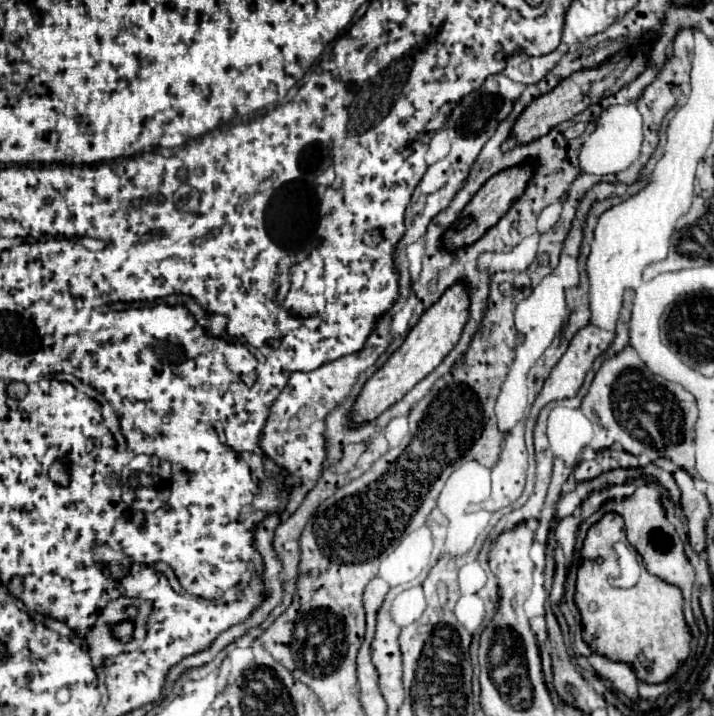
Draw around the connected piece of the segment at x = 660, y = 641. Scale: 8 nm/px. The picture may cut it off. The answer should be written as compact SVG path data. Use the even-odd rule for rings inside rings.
M612 511L594 523L586 533L574 593L584 625L582 637L596 653L632 665L640 681L662 683L680 667L682 659L688 659L690 655L692 635L682 613L682 591L676 585L650 575L644 567L642 577L634 587L612 587L608 583L608 559L612 557L612 545L618 541L626 543L626 529L622 517ZM638 651L644 651L644 655L654 661L654 667L642 667L636 659Z

